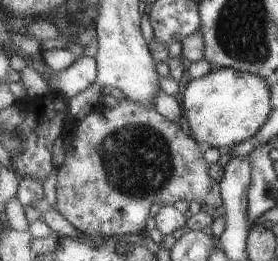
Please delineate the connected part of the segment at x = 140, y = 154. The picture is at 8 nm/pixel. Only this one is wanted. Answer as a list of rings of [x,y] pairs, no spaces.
[[[123,99],[115,107],[108,108],[101,103],[95,104],[91,111],[79,120],[77,130],[74,132],[74,139],[70,141],[66,150],[66,156],[63,163],[57,167],[57,183],[55,208],[75,229],[83,234],[95,234],[96,236],[117,237],[117,234],[143,233],[146,229],[146,223],[149,219],[149,208],[151,205],[161,202],[164,204],[174,204],[179,199],[185,201],[196,201],[203,205],[203,209],[209,209],[214,213],[221,207],[221,193],[219,193],[219,183],[209,175],[209,166],[206,159],[203,159],[203,153],[199,151],[195,139],[191,139],[181,126],[174,121],[169,120],[163,114],[155,109],[145,109],[131,100]]]

